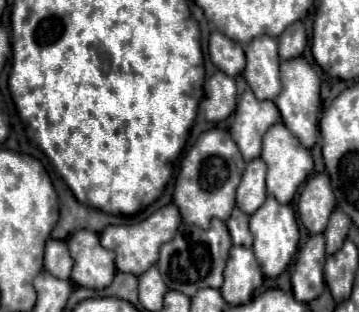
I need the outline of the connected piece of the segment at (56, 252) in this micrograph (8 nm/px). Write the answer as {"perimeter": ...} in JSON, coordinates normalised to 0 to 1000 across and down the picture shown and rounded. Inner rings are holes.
{"perimeter":[[[131,766],[131,779],[125,779],[125,862],[136,875],[148,875],[153,888],[192,894],[198,862],[203,862],[203,830],[192,824],[181,772]]]}

